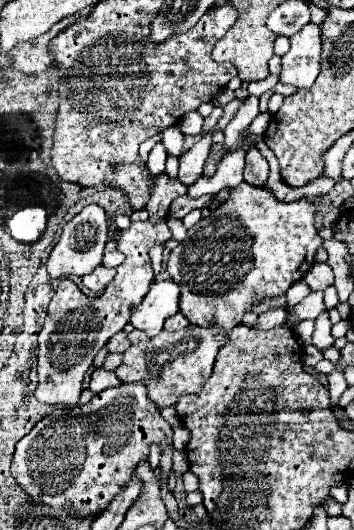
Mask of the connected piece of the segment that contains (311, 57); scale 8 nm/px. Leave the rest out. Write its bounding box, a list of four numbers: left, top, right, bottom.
[281,24,321,88]

